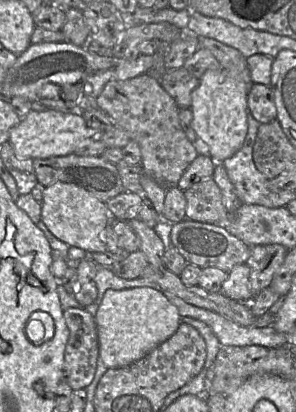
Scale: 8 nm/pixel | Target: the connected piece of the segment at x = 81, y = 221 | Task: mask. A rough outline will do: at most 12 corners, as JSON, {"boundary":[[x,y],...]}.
{"boundary":[[72,183],[44,188],[41,221],[69,247],[107,251],[106,204]]}

